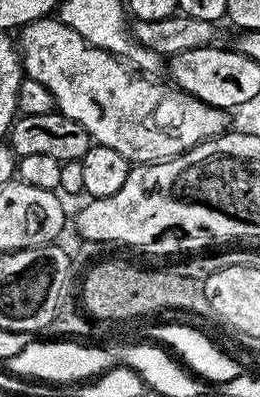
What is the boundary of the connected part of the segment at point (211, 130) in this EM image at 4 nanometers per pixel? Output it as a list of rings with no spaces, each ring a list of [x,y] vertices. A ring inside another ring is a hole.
[[[59,17],[40,18],[23,27],[18,37],[20,37],[18,53],[22,59],[25,75],[38,80],[38,84],[43,84],[56,101],[56,110],[70,116],[70,120],[78,120],[78,124],[86,128],[95,145],[114,148],[114,152],[122,152],[122,156],[126,156],[129,163],[147,164],[177,158],[179,154],[185,154],[200,142],[217,138],[229,129],[229,111],[219,110],[216,106],[200,102],[191,94],[186,94],[171,85],[159,86],[156,82],[135,78],[127,70],[129,67],[117,55],[97,46],[89,46],[82,36],[78,36],[78,32],[74,32],[74,28],[60,21]]]

